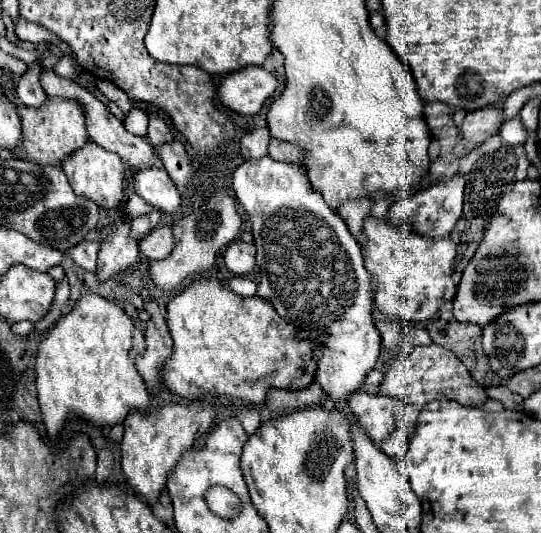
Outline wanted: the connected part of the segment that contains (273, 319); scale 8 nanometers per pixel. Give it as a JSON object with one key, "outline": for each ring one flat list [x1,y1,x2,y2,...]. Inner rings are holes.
{"outline":[[218,278,196,280,176,294,166,306,166,324,174,340,174,352,162,364,160,376,166,388,182,398,196,400,206,392,212,392,212,396,232,394,260,406,268,388,296,390,315,378,314,342,296,338,294,326,274,310,272,302,258,296,242,298,222,286]]}

